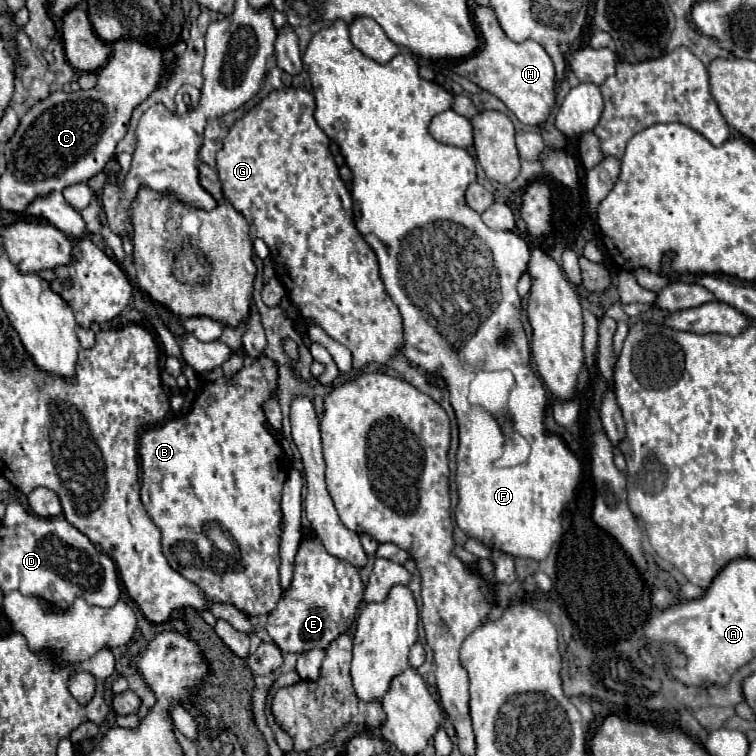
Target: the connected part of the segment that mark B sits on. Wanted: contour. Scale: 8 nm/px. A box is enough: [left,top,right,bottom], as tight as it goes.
[140,357,288,615]

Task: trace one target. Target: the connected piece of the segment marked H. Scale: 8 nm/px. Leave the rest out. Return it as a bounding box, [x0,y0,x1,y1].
[454,7,556,129]

